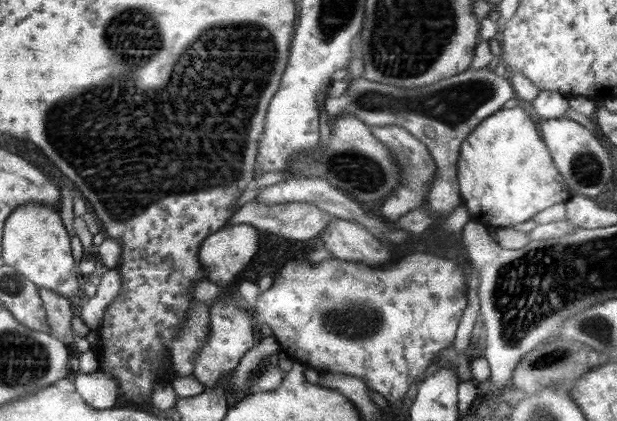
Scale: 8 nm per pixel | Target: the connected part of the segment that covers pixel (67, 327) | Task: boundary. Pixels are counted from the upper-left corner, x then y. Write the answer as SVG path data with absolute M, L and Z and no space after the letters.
M39 288L38 291L46 311L49 335L59 338L65 345L76 341L77 339L71 331L73 319L71 302L53 291L43 288Z

